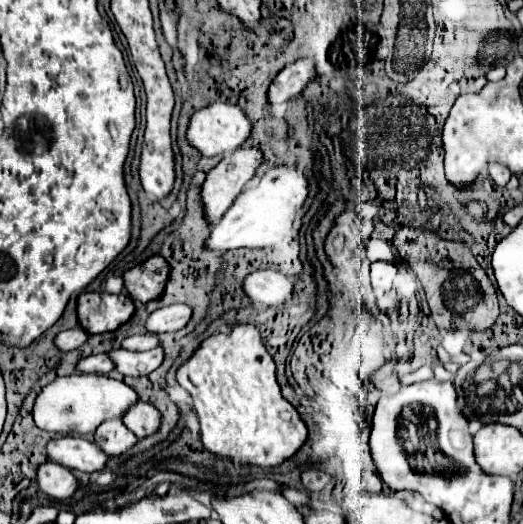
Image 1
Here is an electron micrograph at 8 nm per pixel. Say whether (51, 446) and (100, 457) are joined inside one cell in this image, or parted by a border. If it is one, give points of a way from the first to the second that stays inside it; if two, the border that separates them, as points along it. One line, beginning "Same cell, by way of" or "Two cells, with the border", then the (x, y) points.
Same cell, by way of (75, 454)

